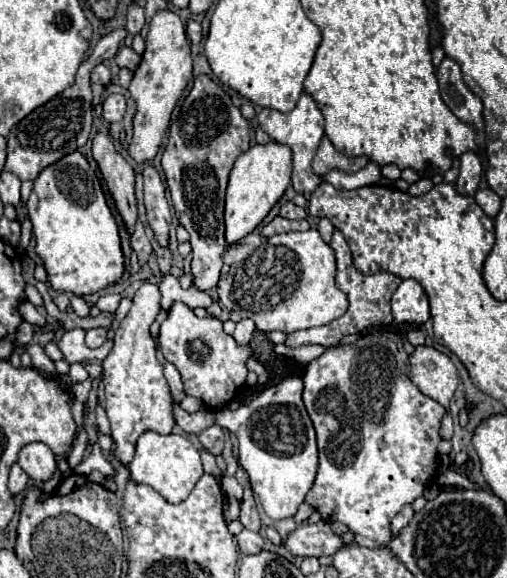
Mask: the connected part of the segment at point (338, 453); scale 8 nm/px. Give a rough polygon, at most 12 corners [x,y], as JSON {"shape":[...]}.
{"shape":[[393,331],[307,365],[305,501],[381,547],[437,473],[445,409]]}

